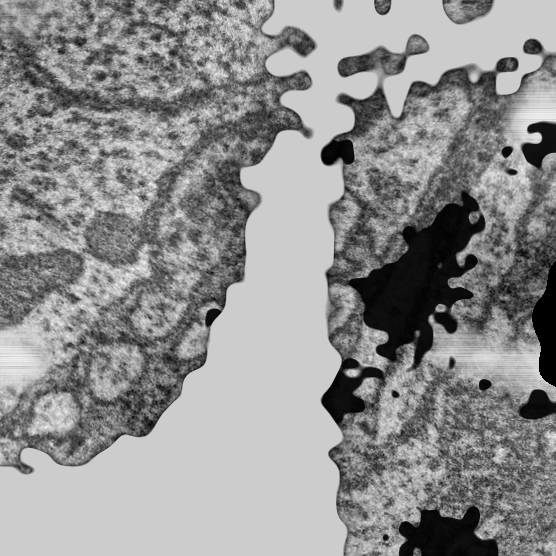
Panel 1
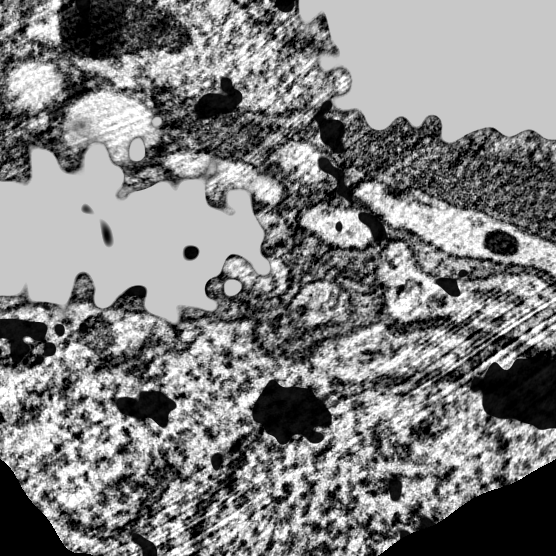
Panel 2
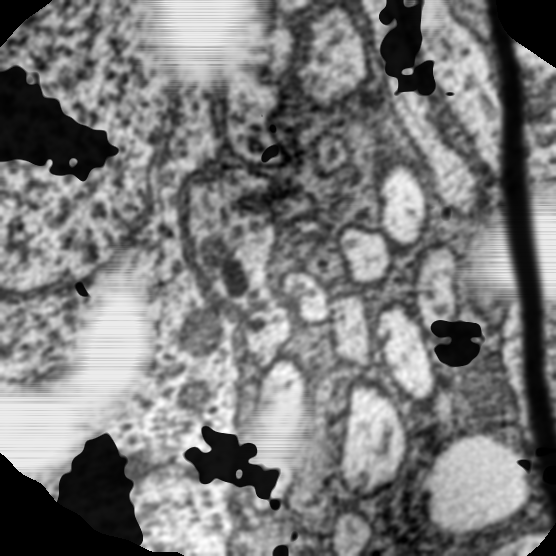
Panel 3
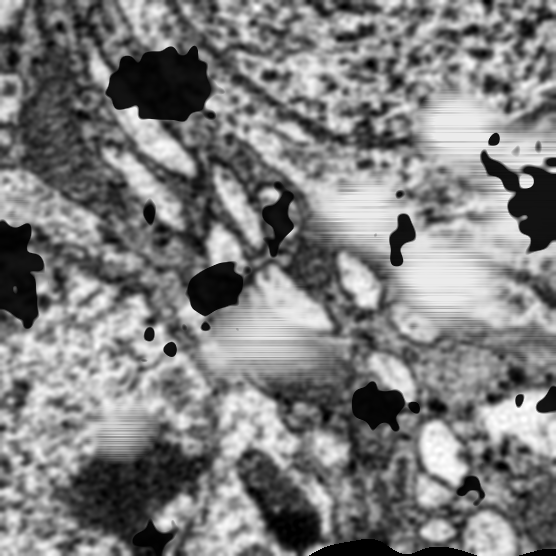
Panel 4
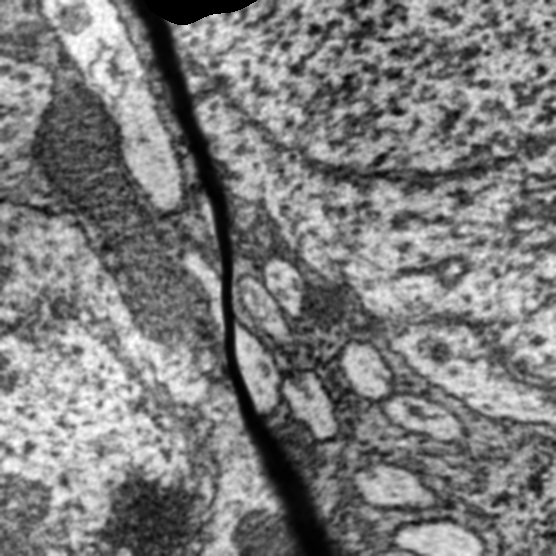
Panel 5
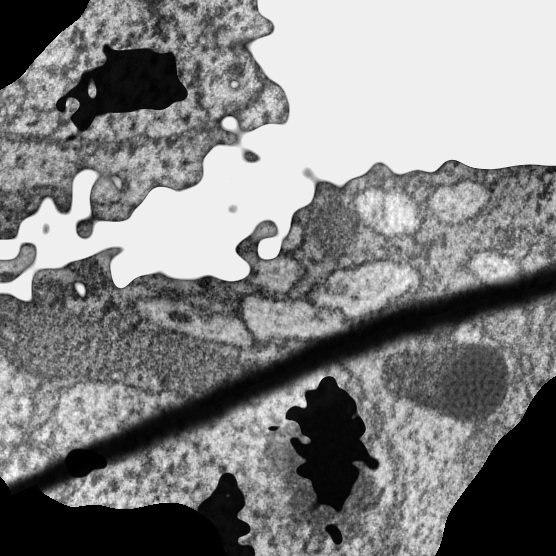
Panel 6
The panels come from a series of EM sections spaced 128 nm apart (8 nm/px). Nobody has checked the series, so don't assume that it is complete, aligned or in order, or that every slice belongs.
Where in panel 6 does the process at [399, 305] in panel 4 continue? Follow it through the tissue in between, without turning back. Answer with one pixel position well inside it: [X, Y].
[448, 205]

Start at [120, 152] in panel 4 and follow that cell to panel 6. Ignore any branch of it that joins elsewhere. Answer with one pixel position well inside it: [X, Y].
[179, 316]

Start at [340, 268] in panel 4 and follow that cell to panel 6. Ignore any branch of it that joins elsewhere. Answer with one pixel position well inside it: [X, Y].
[390, 213]

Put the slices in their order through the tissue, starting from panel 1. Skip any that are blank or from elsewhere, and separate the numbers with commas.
1, 3, 2, 5, 6, 4

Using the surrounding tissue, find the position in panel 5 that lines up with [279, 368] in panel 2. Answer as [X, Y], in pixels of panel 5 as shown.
[316, 208]

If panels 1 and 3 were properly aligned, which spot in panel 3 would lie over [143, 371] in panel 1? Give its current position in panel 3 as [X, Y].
[298, 387]

